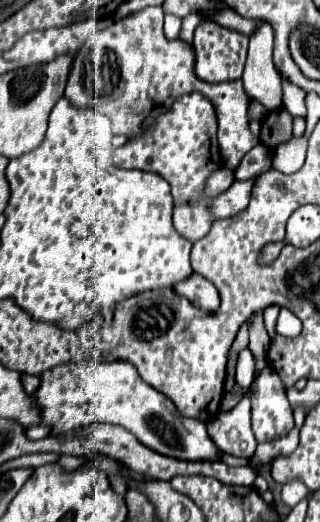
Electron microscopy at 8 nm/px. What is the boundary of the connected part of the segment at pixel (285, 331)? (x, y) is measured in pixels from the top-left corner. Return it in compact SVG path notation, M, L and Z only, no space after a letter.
M281 308L277 318L277 334L283 336L297 336L301 332L301 320L287 308Z

